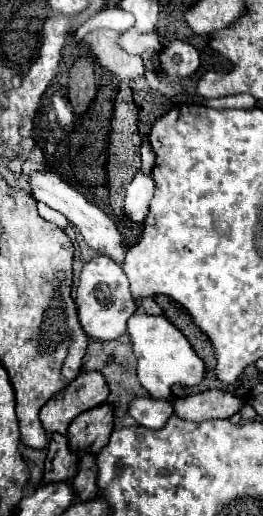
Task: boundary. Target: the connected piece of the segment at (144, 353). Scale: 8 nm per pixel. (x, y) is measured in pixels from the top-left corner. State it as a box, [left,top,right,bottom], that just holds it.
[128,313,204,399]

